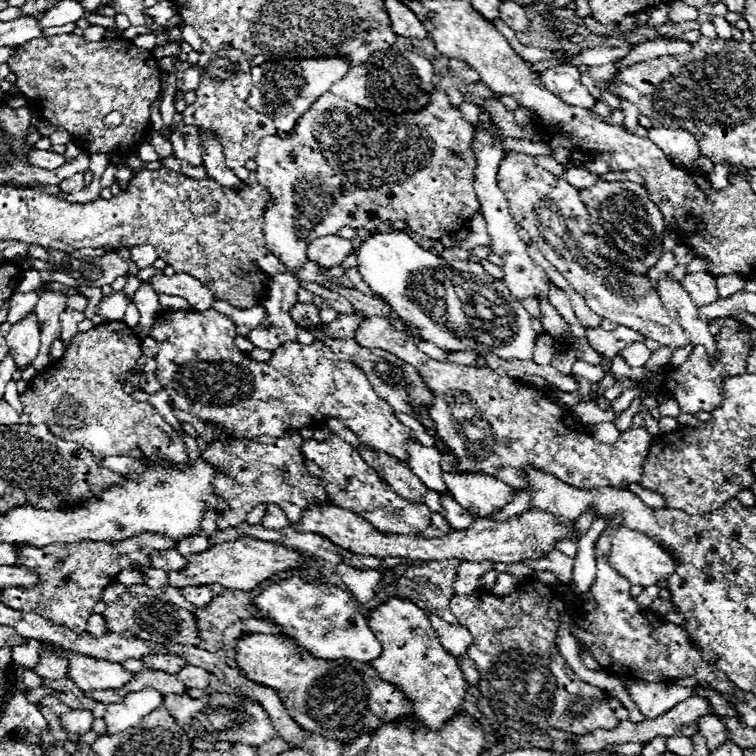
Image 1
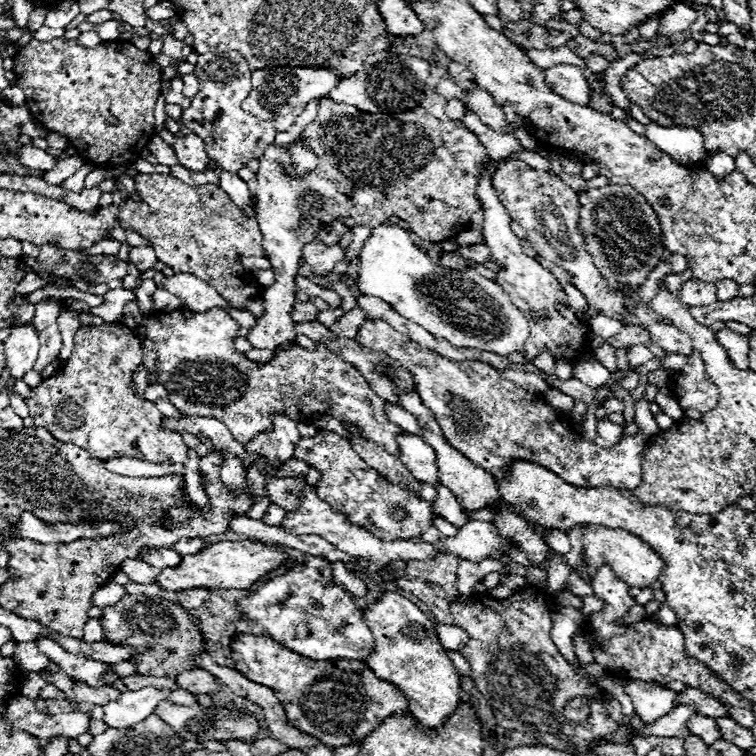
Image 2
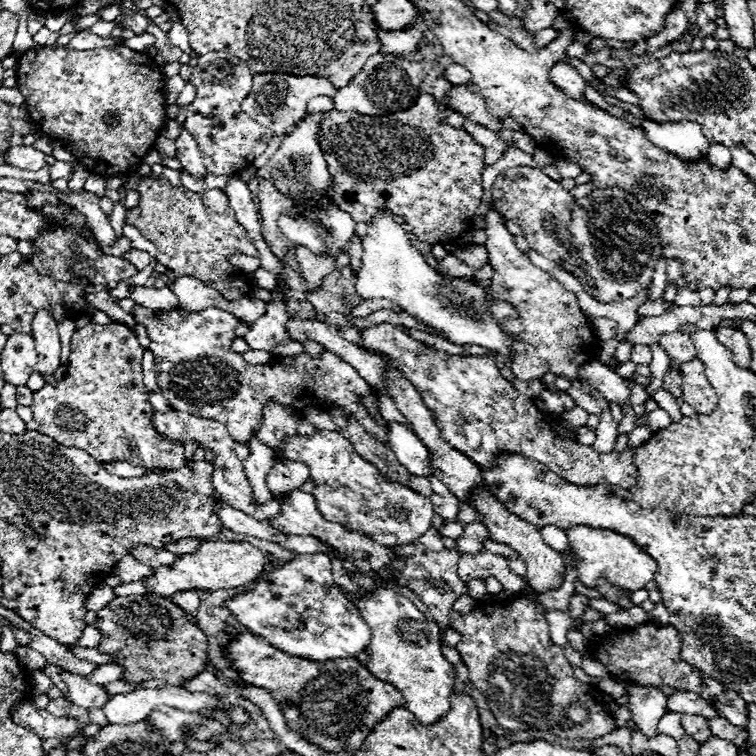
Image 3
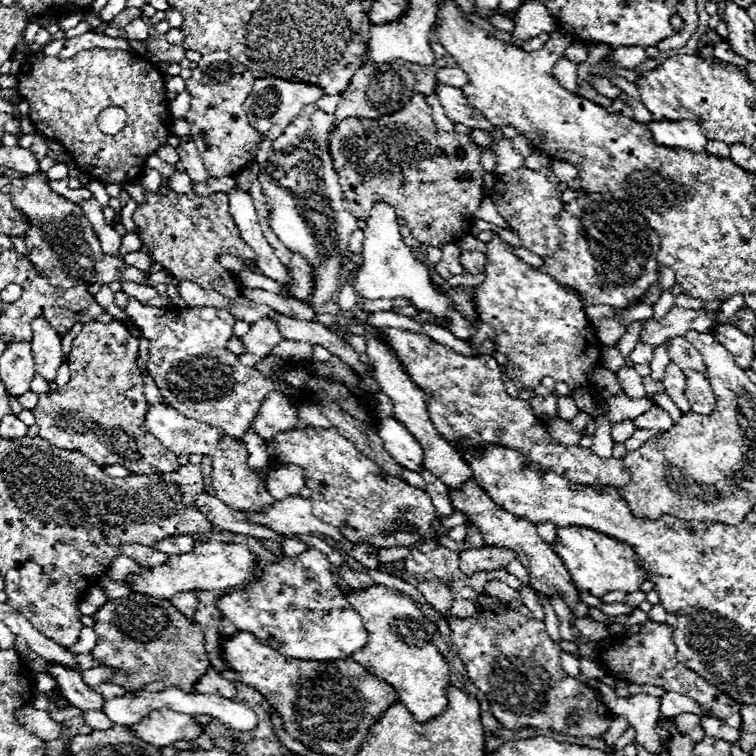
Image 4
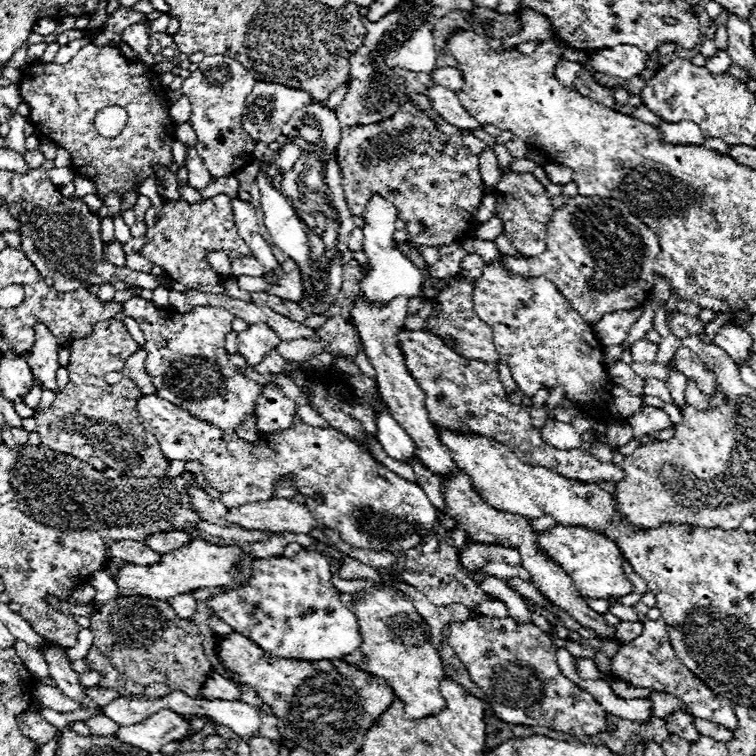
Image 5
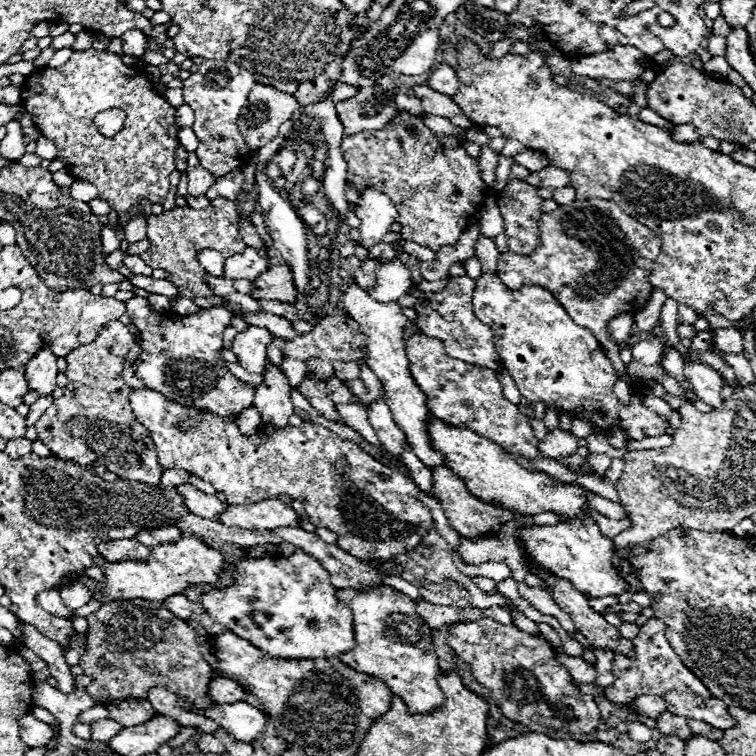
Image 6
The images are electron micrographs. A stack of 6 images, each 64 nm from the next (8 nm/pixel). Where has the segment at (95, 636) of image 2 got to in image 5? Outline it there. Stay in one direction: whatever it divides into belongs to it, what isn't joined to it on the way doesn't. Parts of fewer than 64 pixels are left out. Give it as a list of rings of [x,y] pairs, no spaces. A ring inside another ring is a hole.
[[[82,628],[82,630],[78,632],[78,642],[76,642],[76,646],[66,648],[68,660],[70,660],[70,662],[74,662],[74,660],[84,658],[84,656],[88,654],[90,646],[92,646],[92,632],[90,632],[88,628]]]

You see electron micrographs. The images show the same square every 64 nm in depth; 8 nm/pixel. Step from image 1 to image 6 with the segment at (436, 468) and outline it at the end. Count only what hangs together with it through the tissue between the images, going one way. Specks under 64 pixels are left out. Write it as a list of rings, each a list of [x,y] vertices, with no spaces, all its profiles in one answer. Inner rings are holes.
[[[380,398],[380,400],[374,400],[368,404],[368,422],[374,426],[382,446],[394,454],[394,456],[400,456],[402,452],[402,442],[406,440],[404,432],[398,428],[398,424],[394,422],[392,418],[392,412],[388,408],[388,404]]]

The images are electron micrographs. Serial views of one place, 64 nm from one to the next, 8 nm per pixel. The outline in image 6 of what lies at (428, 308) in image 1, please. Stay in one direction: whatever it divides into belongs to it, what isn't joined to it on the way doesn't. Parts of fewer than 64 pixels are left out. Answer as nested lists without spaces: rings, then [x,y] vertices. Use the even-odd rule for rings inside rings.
[[[366,188],[352,210],[360,218],[360,244],[366,248],[382,242],[382,236],[390,232],[390,226],[396,220],[396,208],[390,198],[374,188]],[[382,260],[376,270],[376,286],[368,290],[378,302],[396,302],[412,288],[410,272],[400,260]]]

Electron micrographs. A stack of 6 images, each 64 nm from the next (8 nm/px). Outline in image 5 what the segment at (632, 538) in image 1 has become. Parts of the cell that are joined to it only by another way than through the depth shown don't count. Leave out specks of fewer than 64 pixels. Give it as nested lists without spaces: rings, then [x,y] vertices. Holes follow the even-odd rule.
[[[556,524],[548,532],[536,532],[538,548],[558,562],[566,574],[570,574],[576,590],[586,598],[608,598],[608,596],[626,596],[632,592],[630,580],[622,572],[622,552],[614,540],[604,536],[598,530],[584,526],[564,526]]]

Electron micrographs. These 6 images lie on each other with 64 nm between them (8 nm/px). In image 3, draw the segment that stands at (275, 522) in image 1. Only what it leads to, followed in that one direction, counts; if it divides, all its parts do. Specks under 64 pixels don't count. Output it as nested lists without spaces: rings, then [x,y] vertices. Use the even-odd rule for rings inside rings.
[[[168,410],[168,412],[154,412],[152,426],[162,438],[168,438],[168,440],[174,440],[174,442],[180,442],[180,444],[188,444],[192,440],[192,442],[198,442],[200,448],[214,452],[212,484],[214,484],[214,490],[220,494],[222,502],[226,502],[228,506],[234,506],[236,510],[242,510],[242,512],[250,514],[252,518],[258,518],[258,520],[268,520],[268,518],[274,518],[278,514],[280,502],[276,498],[272,498],[264,504],[256,504],[252,500],[252,486],[250,486],[250,482],[246,478],[246,472],[244,472],[244,460],[248,458],[248,446],[240,444],[240,442],[234,442],[230,438],[228,430],[220,422],[196,418],[196,416],[190,416],[186,412]]]

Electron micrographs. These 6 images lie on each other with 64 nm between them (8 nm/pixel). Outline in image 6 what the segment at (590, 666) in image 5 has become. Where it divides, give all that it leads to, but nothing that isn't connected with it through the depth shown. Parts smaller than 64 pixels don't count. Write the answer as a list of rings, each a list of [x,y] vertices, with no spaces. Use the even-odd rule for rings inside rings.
[[[554,650],[554,656],[558,658],[558,662],[562,666],[566,666],[572,674],[572,678],[578,682],[578,684],[592,684],[596,680],[596,670],[590,668],[584,658],[574,658],[574,656],[568,656],[564,652],[558,652]]]

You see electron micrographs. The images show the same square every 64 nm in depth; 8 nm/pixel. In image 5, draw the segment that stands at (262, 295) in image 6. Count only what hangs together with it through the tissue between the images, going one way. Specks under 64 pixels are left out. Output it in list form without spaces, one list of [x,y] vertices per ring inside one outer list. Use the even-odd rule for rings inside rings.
[[[290,258],[280,264],[276,274],[266,274],[266,282],[270,282],[268,294],[274,294],[278,298],[286,298],[292,302],[302,300],[302,280],[300,280],[300,268]]]

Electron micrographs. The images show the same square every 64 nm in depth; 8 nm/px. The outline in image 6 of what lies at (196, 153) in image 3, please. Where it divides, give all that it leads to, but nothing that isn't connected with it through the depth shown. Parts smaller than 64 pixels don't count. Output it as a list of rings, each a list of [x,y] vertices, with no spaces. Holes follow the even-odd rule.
[[[190,154],[186,174],[188,174],[188,196],[194,196],[194,198],[204,196],[206,190],[216,182],[216,178],[206,168],[200,166],[196,154]]]

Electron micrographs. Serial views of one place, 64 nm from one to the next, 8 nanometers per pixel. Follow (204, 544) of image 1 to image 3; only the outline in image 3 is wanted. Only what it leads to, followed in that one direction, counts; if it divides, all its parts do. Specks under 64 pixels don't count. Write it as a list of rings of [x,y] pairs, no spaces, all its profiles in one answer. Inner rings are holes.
[[[180,538],[178,542],[170,542],[170,546],[164,546],[164,550],[180,556],[180,554],[192,554],[192,552],[196,552],[198,546],[200,546],[200,542],[196,538]]]

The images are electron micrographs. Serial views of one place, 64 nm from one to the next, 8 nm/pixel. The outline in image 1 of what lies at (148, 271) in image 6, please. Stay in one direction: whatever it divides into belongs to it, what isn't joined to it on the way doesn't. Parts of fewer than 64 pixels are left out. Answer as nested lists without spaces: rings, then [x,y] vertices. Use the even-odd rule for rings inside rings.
[[[150,244],[134,246],[134,248],[130,248],[130,254],[132,254],[132,260],[136,262],[136,266],[138,266],[140,270],[142,270],[142,268],[150,268],[150,266],[158,260],[156,248],[150,246]]]

